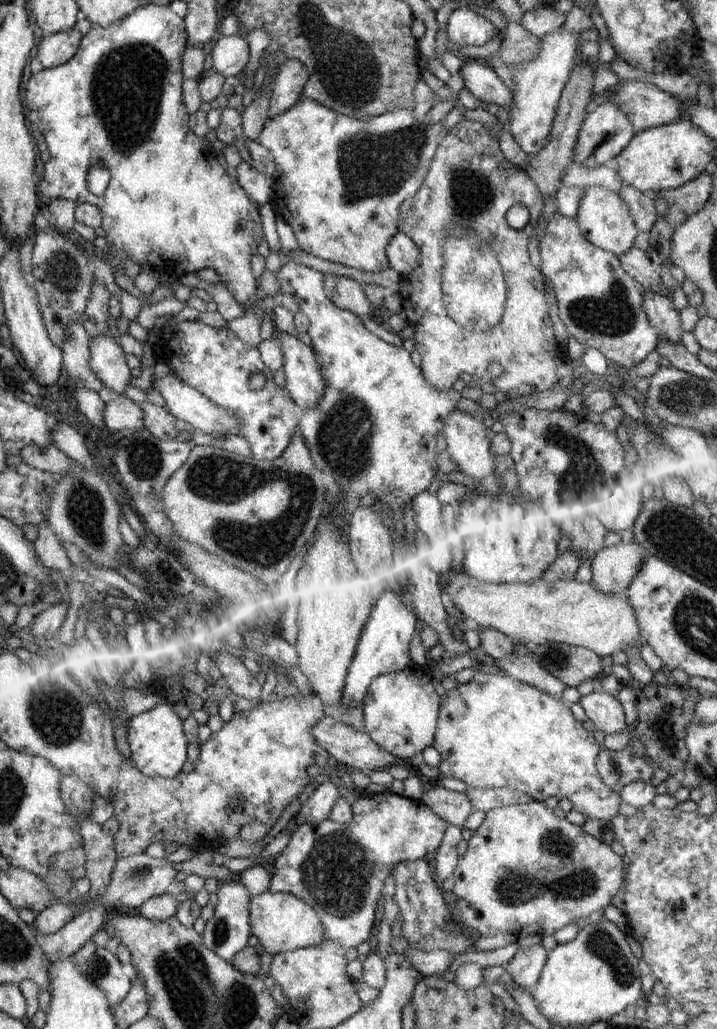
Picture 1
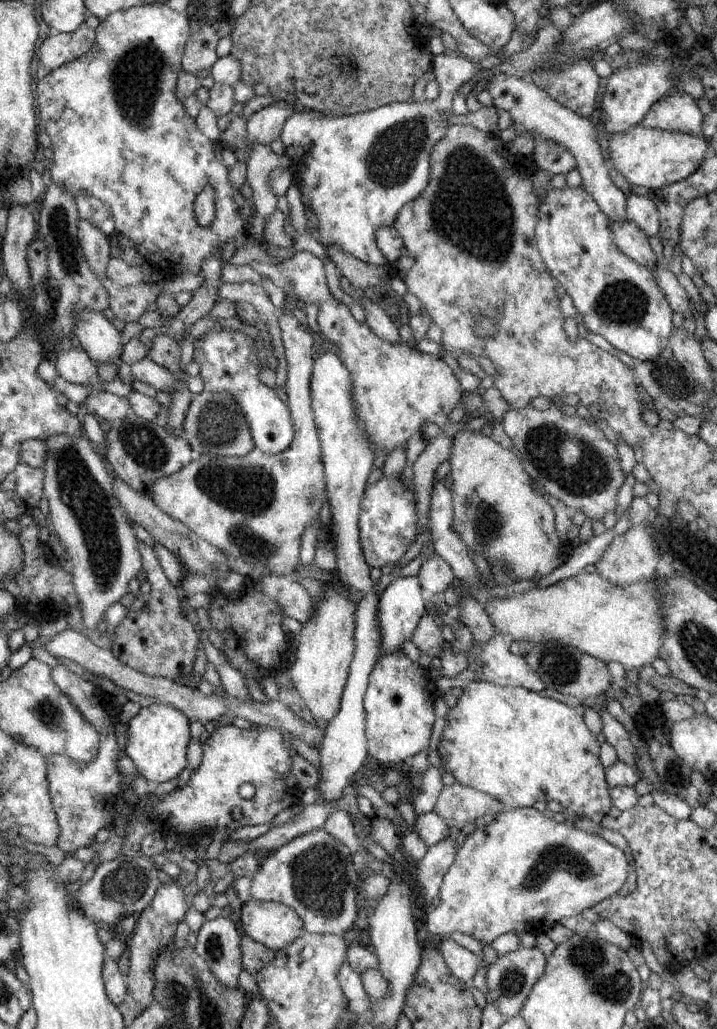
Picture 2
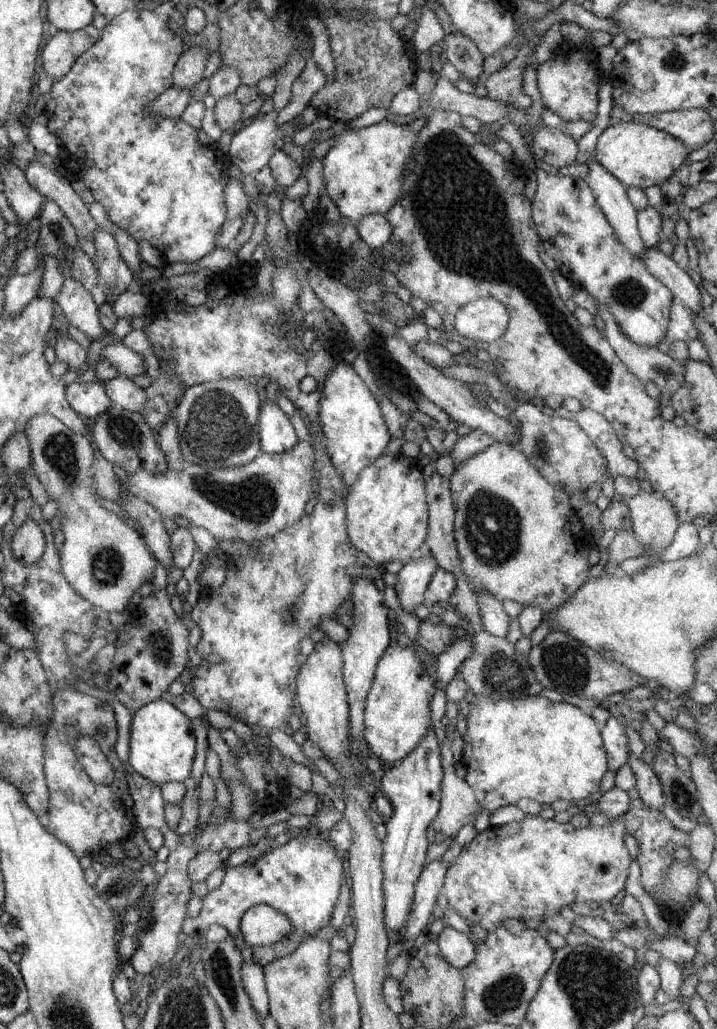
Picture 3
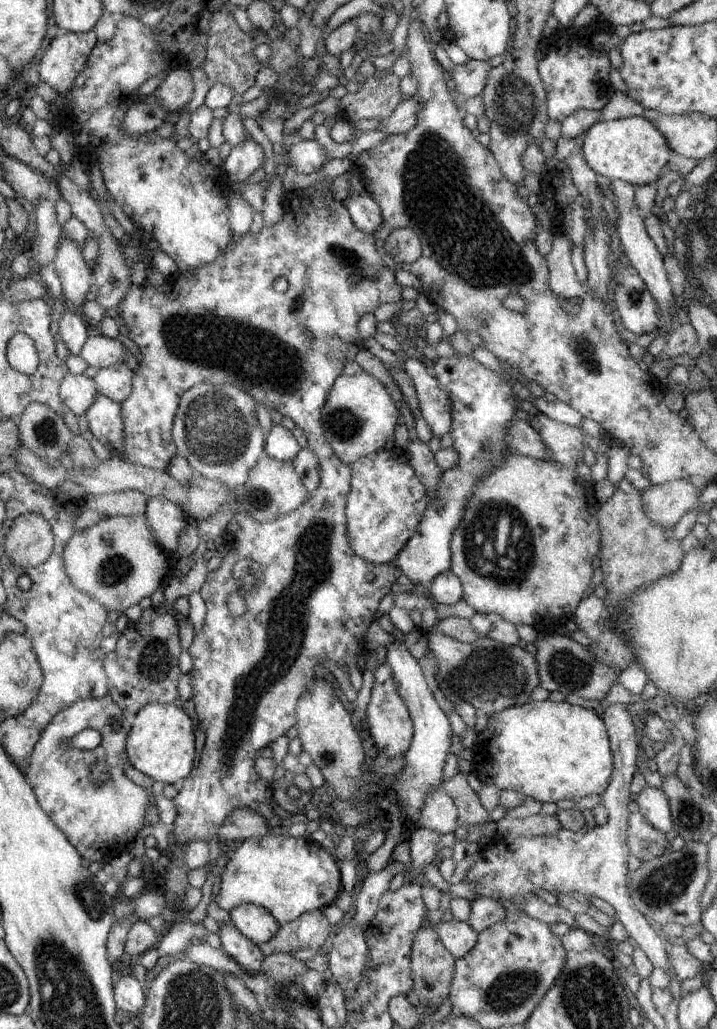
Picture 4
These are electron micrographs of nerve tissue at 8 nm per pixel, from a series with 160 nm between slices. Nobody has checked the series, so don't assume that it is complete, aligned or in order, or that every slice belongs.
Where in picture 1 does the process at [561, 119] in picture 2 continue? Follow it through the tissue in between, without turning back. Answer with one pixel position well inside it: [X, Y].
[479, 80]

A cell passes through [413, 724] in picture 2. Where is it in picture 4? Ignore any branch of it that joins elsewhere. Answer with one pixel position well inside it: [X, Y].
[391, 727]

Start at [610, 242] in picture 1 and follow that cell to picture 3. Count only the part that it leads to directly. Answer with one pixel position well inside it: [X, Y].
[667, 272]

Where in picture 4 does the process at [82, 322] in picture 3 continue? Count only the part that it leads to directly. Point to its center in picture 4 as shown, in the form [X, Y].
[75, 277]

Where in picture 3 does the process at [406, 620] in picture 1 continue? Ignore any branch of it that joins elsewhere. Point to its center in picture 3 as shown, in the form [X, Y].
[412, 582]

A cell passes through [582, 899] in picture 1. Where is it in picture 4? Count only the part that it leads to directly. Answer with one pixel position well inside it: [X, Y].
[511, 868]

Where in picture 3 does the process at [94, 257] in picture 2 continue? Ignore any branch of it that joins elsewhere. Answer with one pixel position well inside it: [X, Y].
[41, 173]

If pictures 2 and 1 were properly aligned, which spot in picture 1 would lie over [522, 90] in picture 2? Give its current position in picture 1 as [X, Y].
[516, 92]

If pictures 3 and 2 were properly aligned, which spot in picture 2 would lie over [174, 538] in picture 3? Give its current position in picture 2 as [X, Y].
[174, 538]

